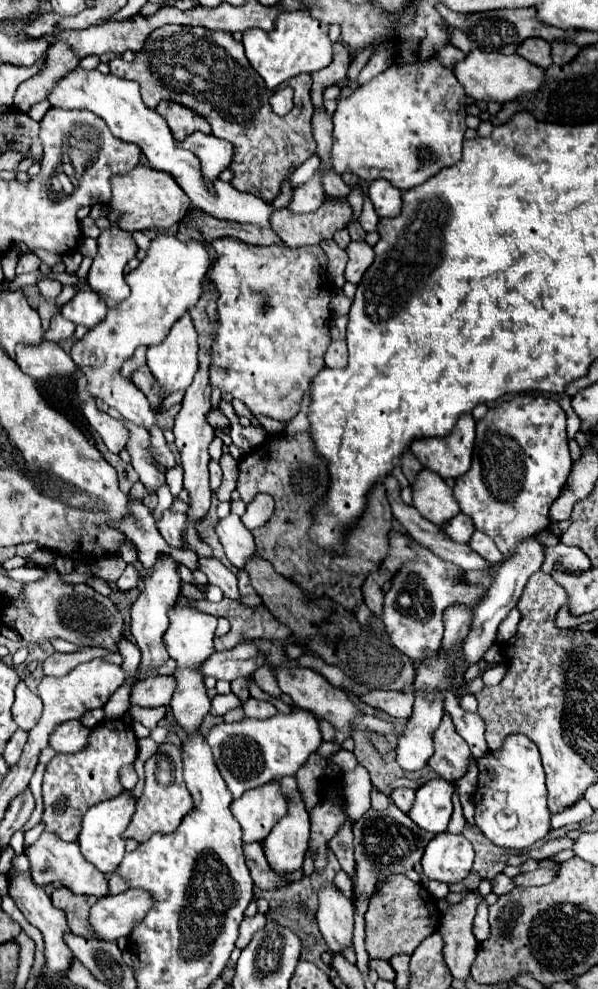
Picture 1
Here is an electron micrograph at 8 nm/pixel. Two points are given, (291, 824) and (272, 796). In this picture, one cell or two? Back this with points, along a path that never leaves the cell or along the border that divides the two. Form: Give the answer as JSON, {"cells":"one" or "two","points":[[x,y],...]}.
{"cells":"two","points":[[262,843],[271,833],[273,826],[288,814],[289,799],[283,792],[280,779]]}

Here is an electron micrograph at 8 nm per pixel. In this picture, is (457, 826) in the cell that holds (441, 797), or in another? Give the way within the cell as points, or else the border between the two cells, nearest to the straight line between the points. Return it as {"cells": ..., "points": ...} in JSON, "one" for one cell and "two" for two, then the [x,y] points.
{"cells":"two","points":[[448,831],[448,827],[452,818],[452,813],[454,812],[454,804],[452,803],[452,795],[454,794],[454,788],[452,783]]}

